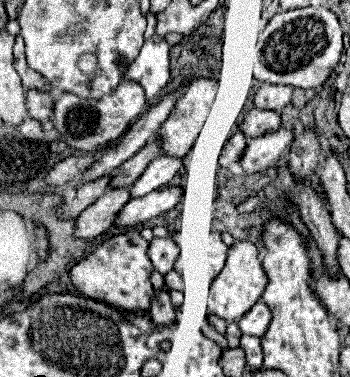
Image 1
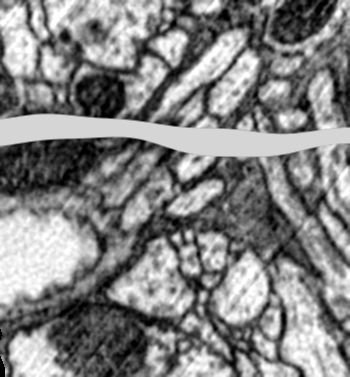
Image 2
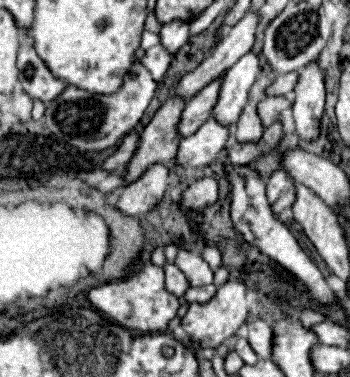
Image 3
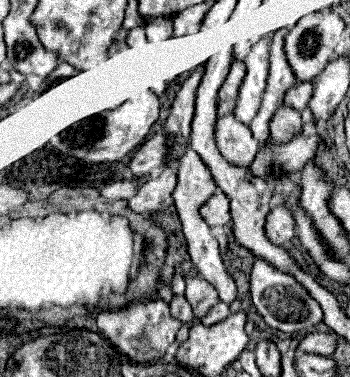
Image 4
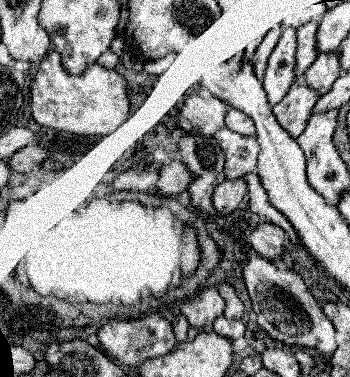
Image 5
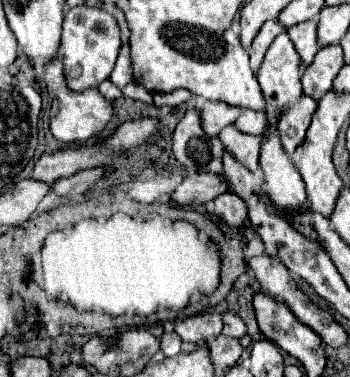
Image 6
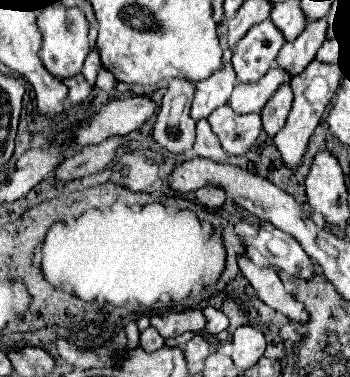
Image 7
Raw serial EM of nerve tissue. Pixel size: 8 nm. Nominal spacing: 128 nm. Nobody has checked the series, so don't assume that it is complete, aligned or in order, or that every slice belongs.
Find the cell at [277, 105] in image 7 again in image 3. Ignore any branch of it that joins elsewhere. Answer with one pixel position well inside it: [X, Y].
[271, 107]

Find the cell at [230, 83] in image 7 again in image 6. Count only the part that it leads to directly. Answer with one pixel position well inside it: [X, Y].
[215, 115]

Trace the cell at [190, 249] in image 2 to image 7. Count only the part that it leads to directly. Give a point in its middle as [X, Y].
[151, 340]

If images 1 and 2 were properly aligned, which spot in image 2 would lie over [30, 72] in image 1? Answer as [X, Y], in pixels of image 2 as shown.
[52, 46]

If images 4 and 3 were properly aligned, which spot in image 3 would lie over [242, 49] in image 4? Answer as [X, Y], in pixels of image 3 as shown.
[238, 39]

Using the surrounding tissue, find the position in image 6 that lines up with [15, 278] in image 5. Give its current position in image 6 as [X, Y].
[11, 285]

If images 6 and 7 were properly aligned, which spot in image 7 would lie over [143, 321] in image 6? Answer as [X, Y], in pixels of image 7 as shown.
[125, 309]

